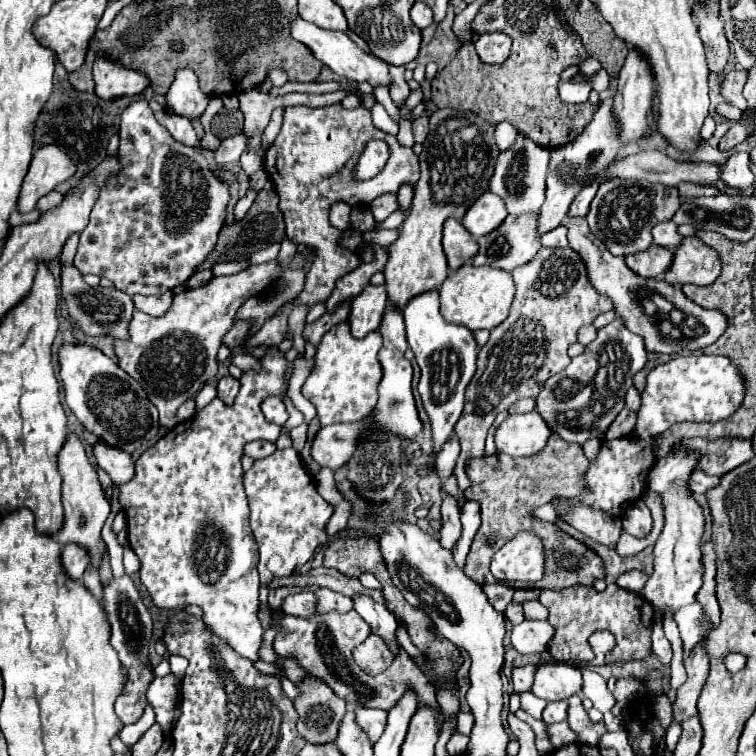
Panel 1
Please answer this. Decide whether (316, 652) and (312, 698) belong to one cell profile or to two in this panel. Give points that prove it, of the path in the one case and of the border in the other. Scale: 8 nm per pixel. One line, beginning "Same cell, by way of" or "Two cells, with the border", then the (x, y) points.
Two cells, with the border (296, 658), (305, 668), (305, 671), (315, 674), (319, 679), (327, 682), (329, 687), (333, 688), (333, 691)

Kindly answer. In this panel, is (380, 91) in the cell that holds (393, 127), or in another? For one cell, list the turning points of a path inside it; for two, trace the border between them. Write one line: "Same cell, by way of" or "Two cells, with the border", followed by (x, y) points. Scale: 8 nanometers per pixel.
Two cells, with the border (377, 103), (381, 103), (387, 109), (389, 115), (391, 115), (391, 117), (393, 117), (393, 119), (395, 119), (397, 123), (399, 123)

